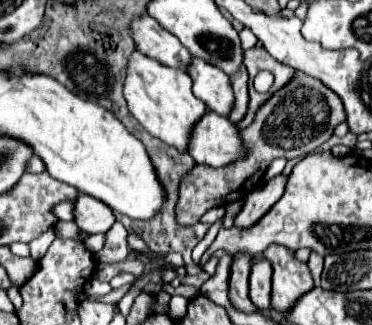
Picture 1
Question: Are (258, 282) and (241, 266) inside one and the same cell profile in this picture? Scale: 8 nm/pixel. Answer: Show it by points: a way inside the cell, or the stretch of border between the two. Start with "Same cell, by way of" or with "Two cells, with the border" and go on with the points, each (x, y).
Two cells, with the border (254, 262), (252, 262), (248, 288), (249, 297), (251, 298), (253, 305), (258, 308)

